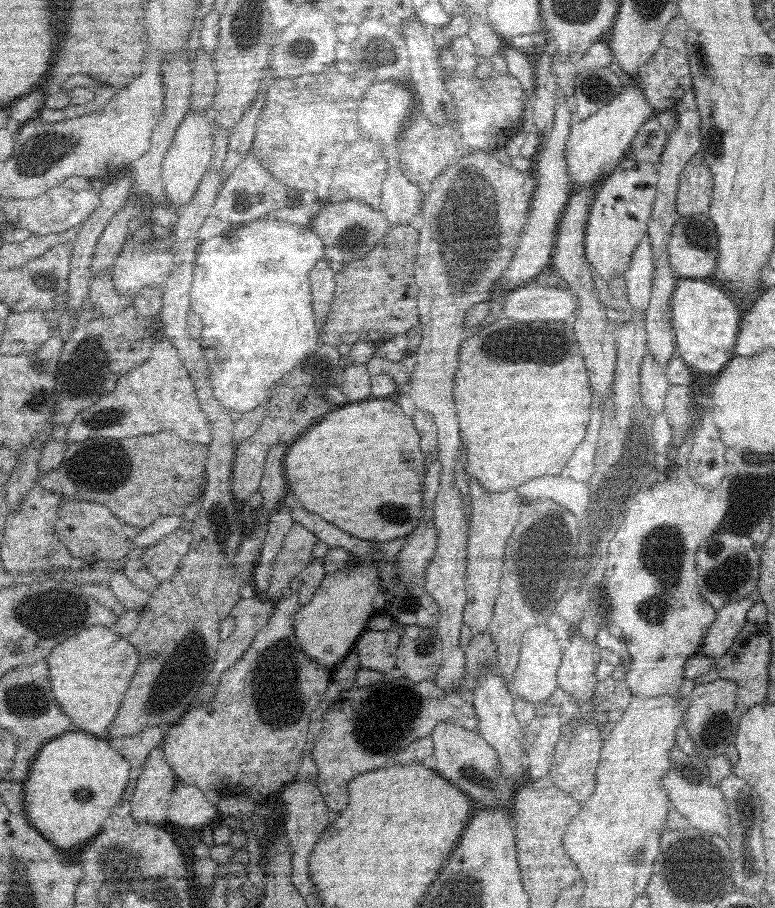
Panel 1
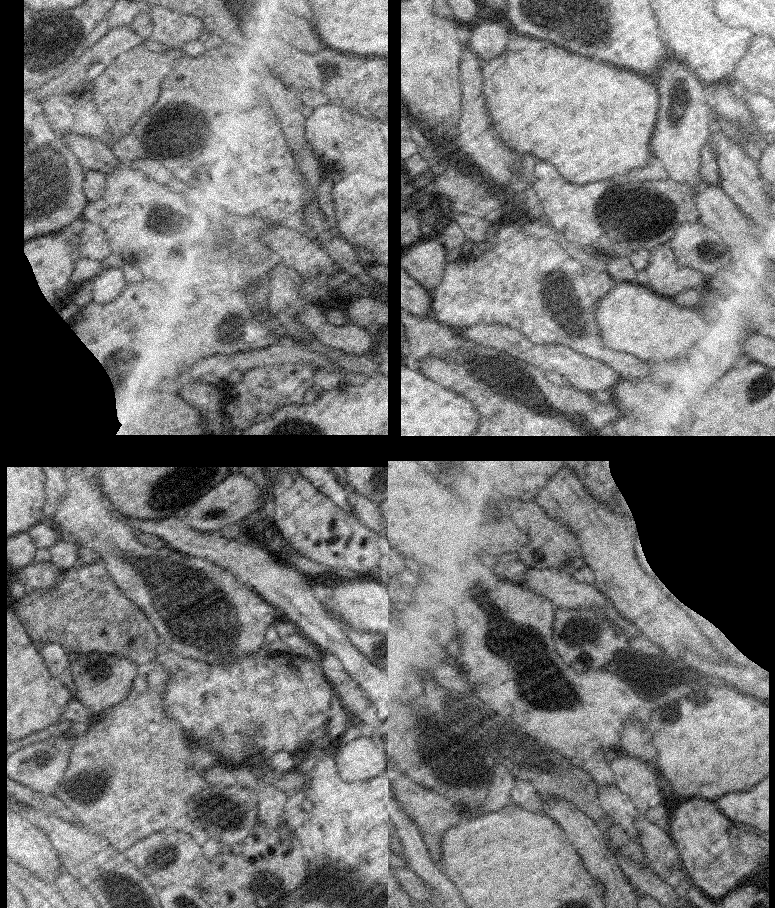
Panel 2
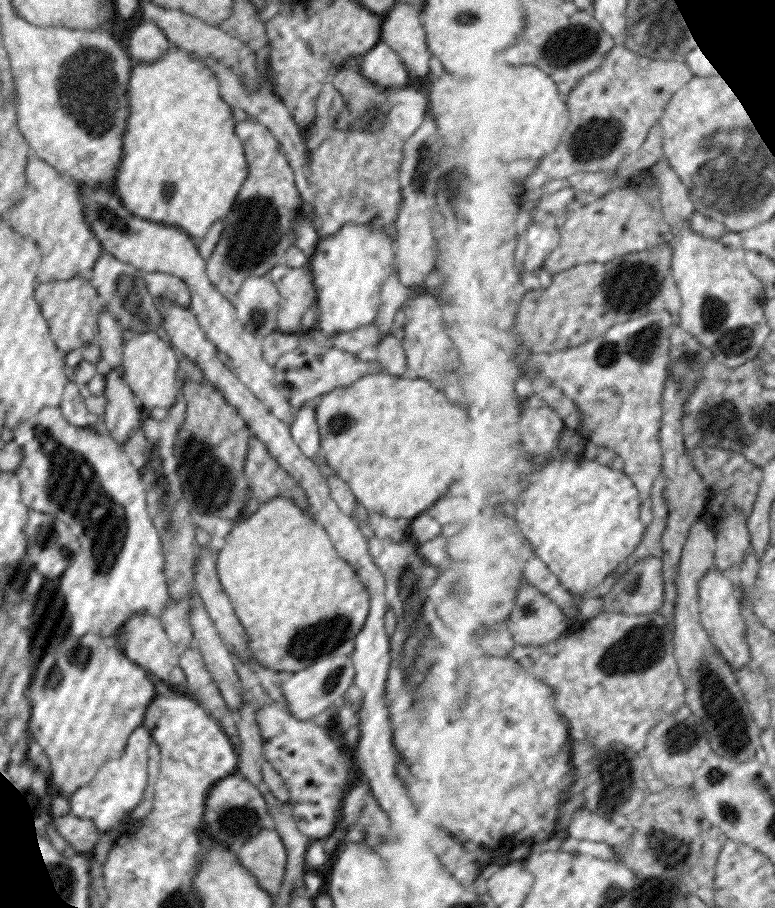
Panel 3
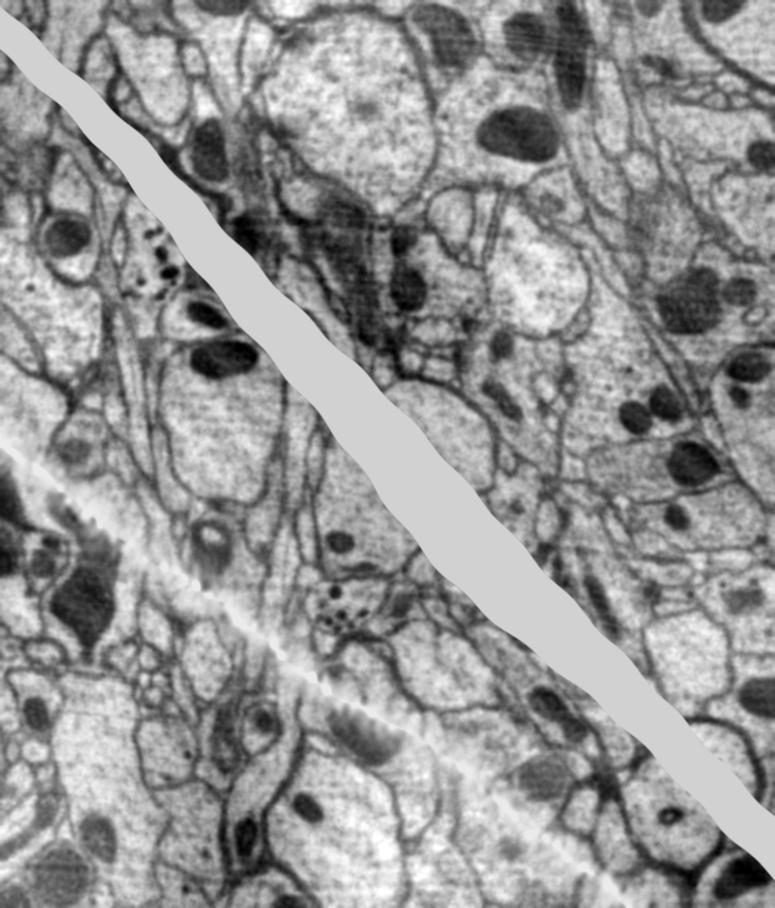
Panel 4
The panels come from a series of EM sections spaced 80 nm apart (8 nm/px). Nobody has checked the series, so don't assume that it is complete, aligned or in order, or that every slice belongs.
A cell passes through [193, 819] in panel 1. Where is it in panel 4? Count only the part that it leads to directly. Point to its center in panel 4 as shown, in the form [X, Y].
[580, 810]

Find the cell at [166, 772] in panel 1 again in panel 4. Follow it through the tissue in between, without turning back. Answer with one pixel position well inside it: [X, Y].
[611, 838]

